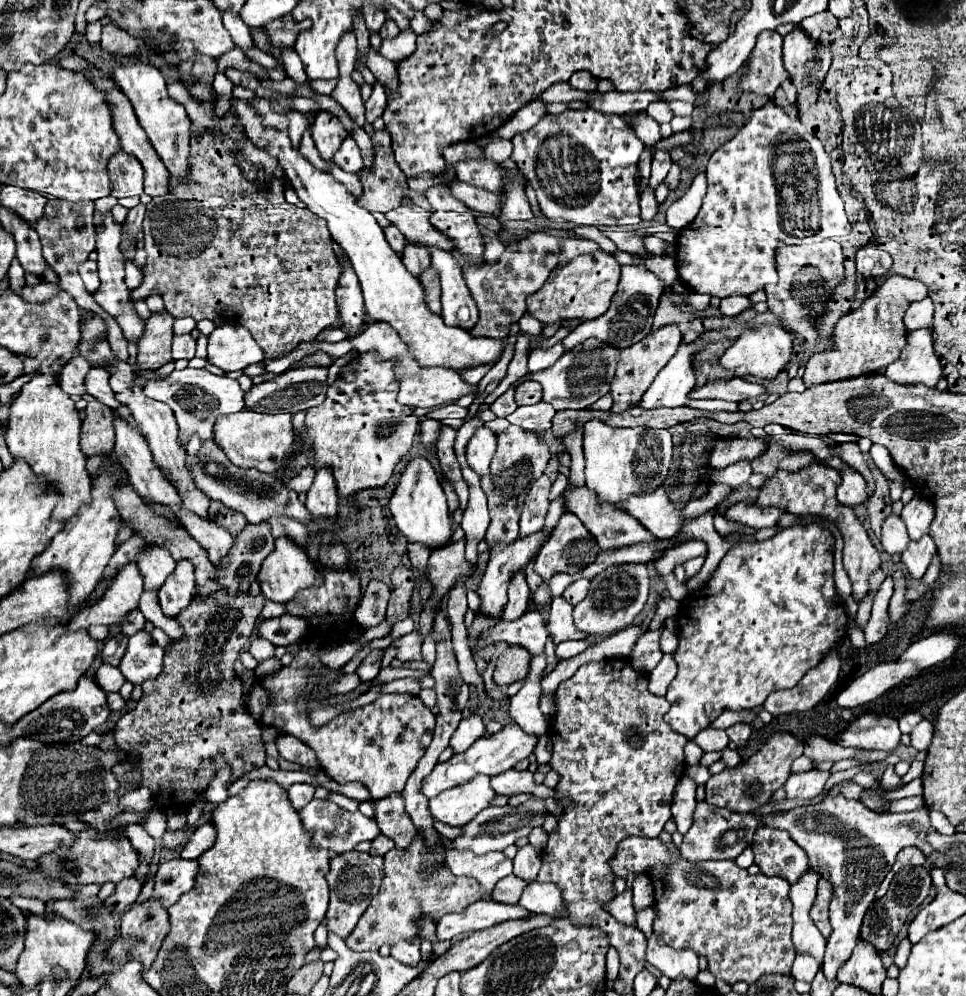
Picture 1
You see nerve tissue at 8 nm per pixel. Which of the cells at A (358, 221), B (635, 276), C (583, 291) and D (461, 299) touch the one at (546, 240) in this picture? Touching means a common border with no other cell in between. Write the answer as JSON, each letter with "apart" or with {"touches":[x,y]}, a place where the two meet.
{"A":{"touches":[487,336]},"B":"apart","C":{"touches":[536,291]},"D":{"touches":[469,291]}}

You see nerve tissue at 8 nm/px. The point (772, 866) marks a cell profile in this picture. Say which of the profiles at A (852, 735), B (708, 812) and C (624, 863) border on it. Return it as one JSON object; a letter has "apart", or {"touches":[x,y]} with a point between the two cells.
{"A":"apart","B":{"touches":[753,835]},"C":{"touches":[776,876]}}

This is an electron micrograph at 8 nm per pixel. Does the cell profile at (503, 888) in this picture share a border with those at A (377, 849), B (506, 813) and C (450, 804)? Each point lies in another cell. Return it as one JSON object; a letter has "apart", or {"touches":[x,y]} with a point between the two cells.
{"A":"apart","B":"apart","C":"apart"}

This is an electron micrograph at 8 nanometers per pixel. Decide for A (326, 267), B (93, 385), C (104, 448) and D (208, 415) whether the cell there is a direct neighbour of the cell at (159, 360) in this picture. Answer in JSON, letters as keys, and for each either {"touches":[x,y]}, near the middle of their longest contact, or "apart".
{"A":{"touches":[170,314]},"B":"apart","C":"apart","D":{"touches":[138,364]}}

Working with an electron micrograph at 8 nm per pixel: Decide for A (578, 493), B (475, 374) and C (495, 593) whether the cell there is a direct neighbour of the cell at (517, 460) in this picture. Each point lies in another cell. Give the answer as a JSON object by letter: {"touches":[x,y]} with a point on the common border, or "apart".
{"A":"apart","B":"apart","C":{"touches":[503,542]}}

